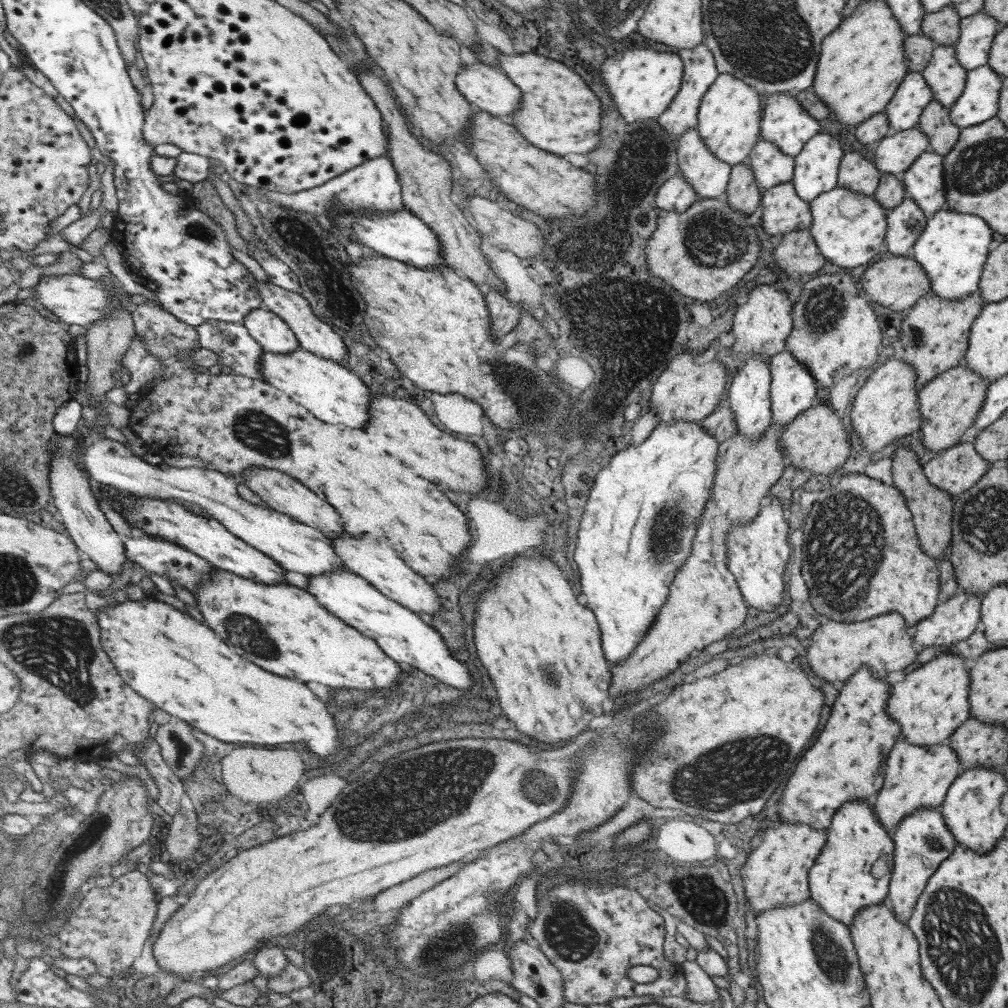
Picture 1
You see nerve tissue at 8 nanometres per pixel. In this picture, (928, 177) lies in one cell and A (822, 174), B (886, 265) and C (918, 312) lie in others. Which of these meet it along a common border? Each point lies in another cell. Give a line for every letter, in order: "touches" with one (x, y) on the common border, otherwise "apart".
A: apart
B: apart
C: apart

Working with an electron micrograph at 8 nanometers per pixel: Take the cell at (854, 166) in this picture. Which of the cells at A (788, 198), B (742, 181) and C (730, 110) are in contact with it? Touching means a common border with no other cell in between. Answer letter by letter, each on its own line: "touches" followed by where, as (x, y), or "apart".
A: apart
B: apart
C: apart

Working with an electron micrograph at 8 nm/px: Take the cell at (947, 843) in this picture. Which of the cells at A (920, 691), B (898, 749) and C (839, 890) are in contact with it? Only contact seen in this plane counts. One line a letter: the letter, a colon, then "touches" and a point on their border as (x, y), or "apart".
A: apart
B: touches (910, 813)
C: touches (891, 865)

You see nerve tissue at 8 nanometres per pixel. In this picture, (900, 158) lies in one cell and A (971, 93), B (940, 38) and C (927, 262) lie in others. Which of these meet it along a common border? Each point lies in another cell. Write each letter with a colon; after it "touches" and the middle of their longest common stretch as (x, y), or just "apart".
A: apart
B: apart
C: apart

